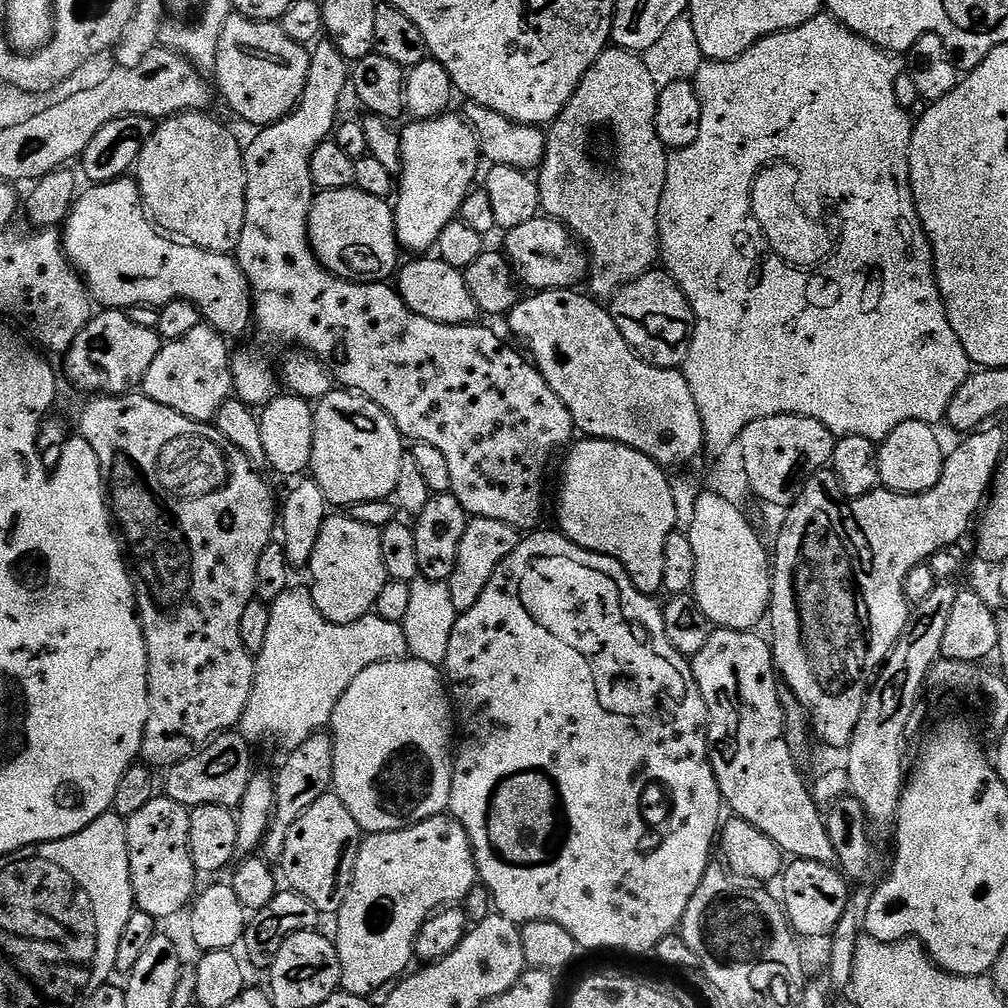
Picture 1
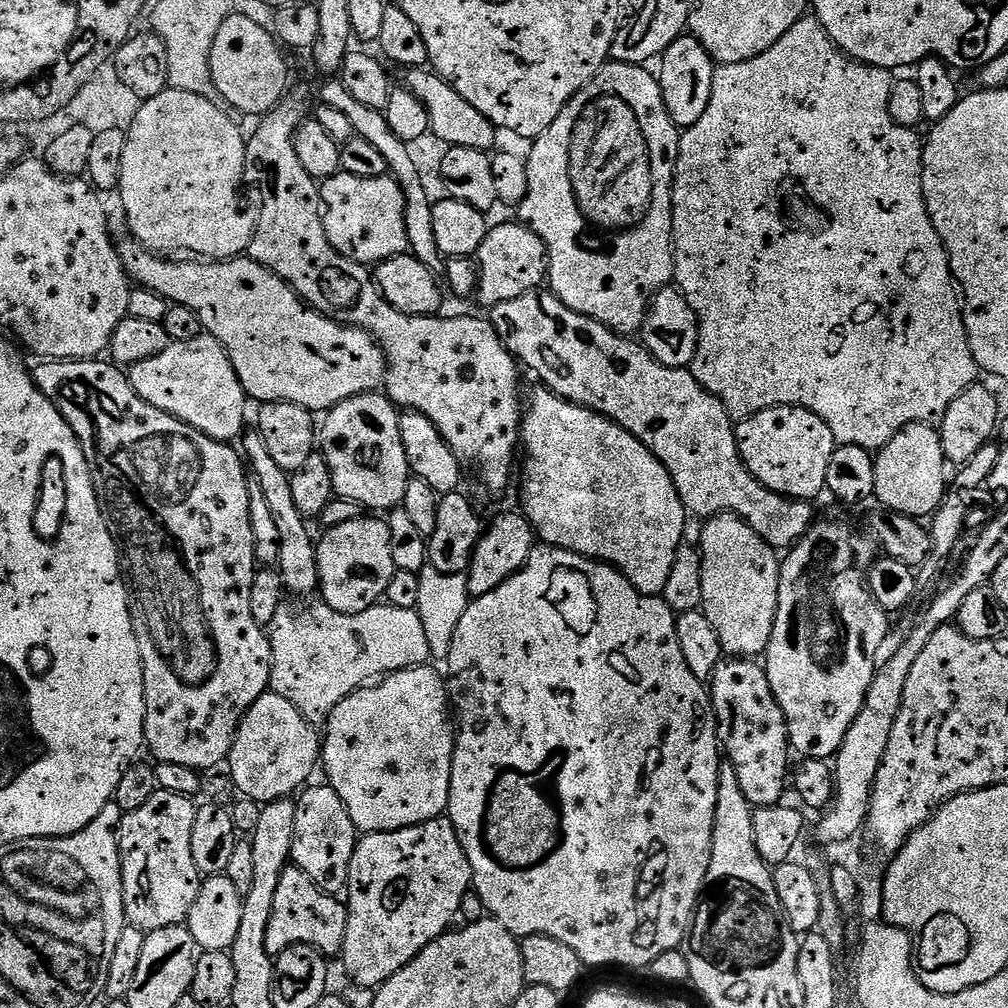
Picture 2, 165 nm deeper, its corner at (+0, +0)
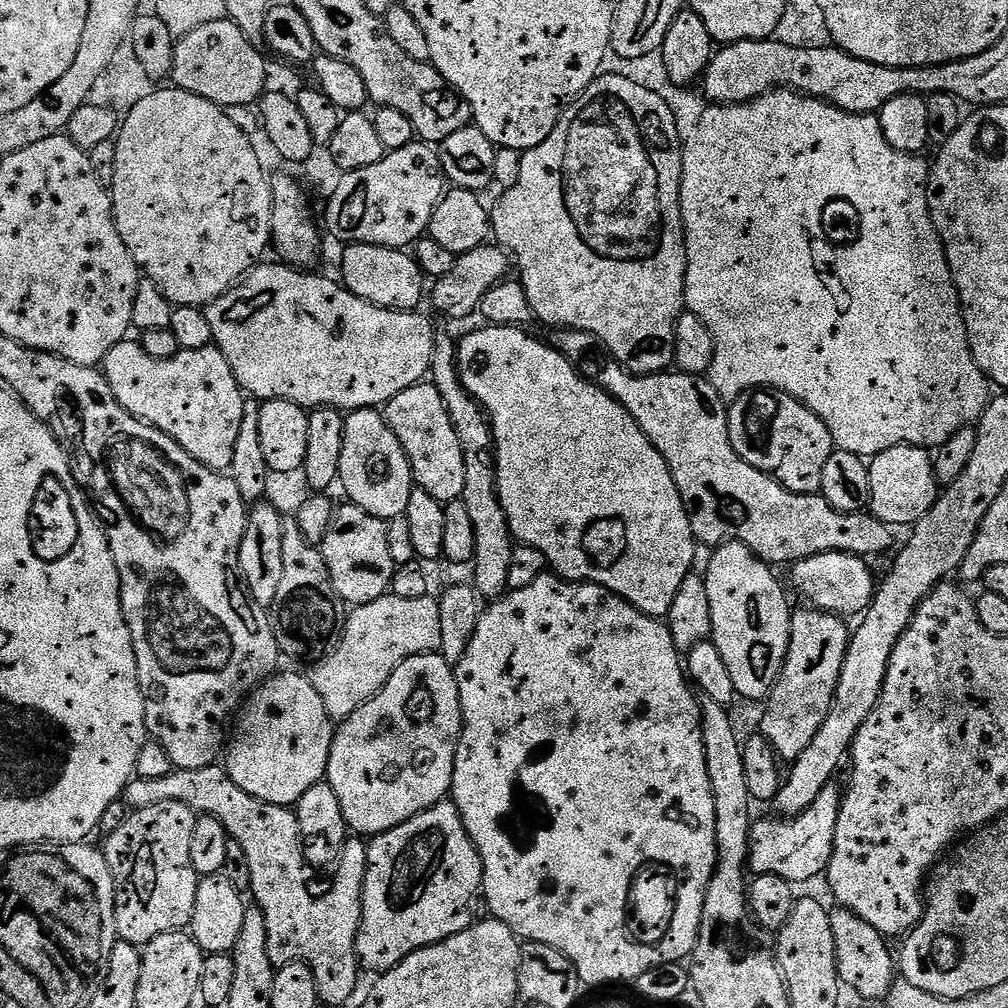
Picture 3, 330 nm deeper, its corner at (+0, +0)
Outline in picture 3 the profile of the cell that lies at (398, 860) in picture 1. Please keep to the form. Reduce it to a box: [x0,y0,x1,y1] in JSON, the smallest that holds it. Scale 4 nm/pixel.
[356,802,484,974]

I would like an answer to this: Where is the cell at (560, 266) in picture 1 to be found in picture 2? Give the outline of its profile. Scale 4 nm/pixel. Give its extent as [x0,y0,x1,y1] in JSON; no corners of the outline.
[475,222,548,310]

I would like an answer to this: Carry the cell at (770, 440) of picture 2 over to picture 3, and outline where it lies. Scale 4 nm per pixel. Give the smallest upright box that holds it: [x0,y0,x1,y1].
[728,390,834,494]

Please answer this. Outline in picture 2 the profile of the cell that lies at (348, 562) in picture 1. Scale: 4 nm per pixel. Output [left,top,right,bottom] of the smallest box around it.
[316,514,396,614]

